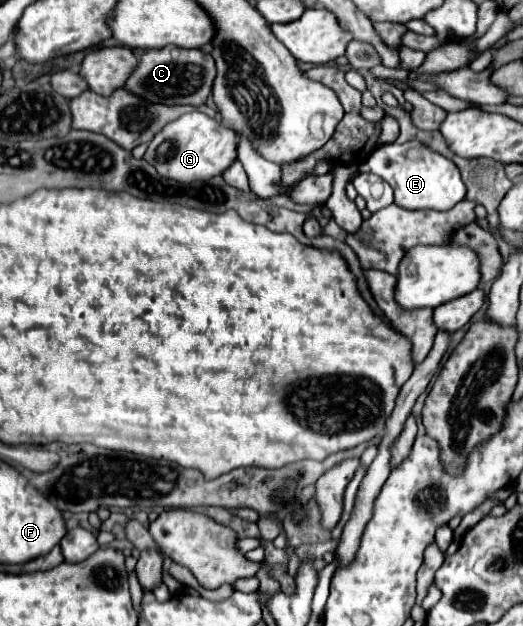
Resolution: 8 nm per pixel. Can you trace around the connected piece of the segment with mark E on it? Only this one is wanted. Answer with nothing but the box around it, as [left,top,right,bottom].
[359,139,465,211]

